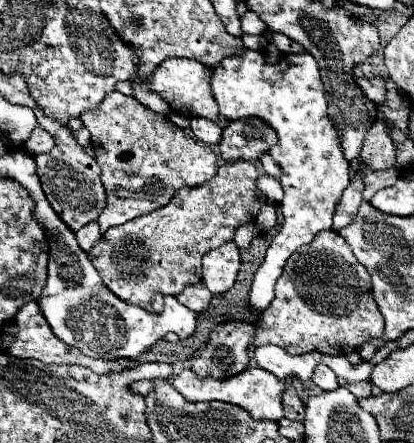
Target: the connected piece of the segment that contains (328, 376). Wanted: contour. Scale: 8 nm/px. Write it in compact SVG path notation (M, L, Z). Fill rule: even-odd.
M318 364L318 366L316 366L312 380L314 380L316 386L320 386L322 390L328 390L328 392L330 392L330 390L336 390L336 388L340 386L338 376L336 376L328 366L324 366L324 364Z

